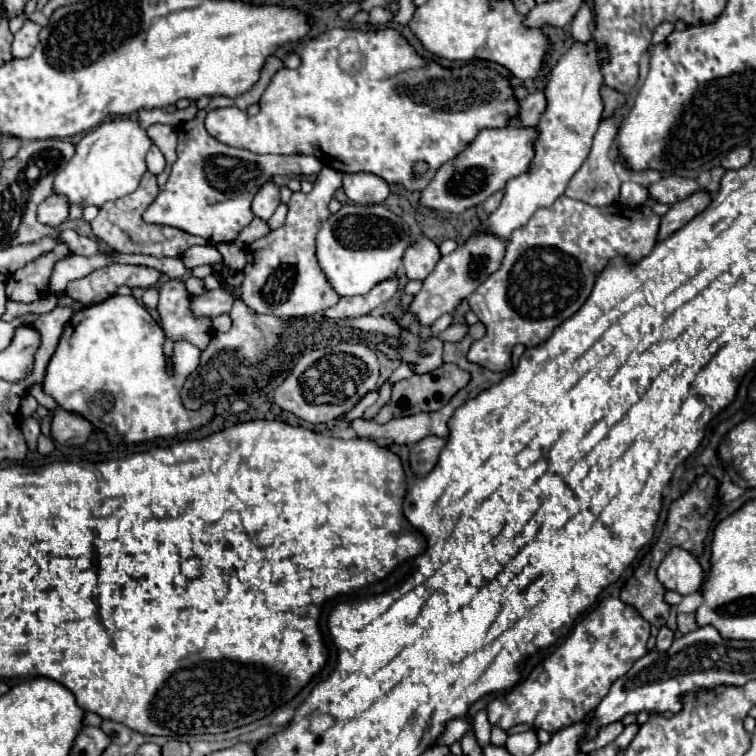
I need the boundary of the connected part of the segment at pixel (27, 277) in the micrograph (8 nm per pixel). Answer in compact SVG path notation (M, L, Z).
M58 242L58 246L32 260L32 264L26 264L24 268L16 270L8 280L6 280L6 296L14 302L34 302L48 290L48 278L52 272L52 264L64 256L68 256L70 250L66 244Z

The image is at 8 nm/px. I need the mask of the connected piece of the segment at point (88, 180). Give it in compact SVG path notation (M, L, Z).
M114 118L106 120L94 130L86 132L84 138L76 144L76 152L68 166L56 176L54 192L66 194L70 204L80 202L82 206L100 206L104 202L122 198L134 192L140 184L142 174L146 172L146 152L150 150L152 140L140 122L134 118Z

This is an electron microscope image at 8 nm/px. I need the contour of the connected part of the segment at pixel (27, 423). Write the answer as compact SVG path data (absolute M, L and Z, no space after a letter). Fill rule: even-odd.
M24 418L22 422L22 434L26 438L26 444L32 452L36 452L38 446L38 436L40 436L40 424L34 418Z

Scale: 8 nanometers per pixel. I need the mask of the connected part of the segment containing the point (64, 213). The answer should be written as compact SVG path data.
M52 194L50 198L46 198L40 208L38 208L38 220L48 224L48 226L60 226L68 220L68 200L64 200L64 196L56 196Z

